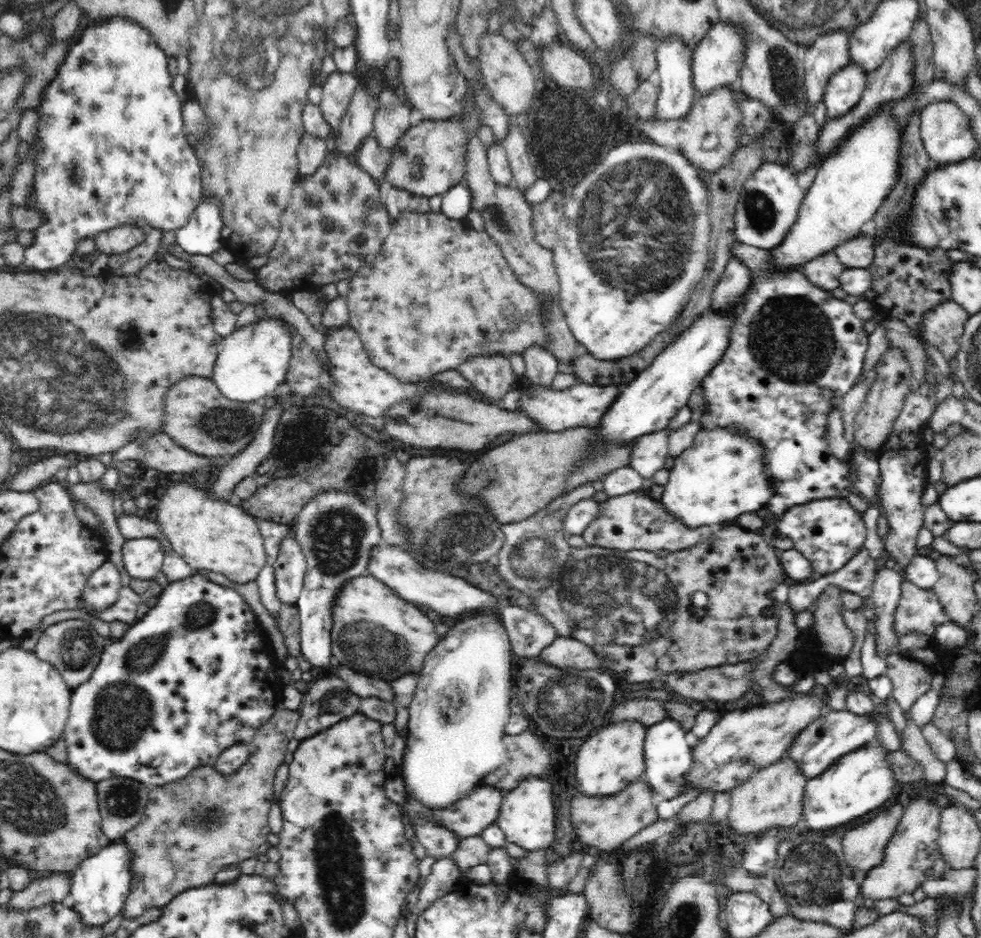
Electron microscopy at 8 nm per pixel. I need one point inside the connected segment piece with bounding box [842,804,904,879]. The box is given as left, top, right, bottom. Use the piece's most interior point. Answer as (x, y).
(864, 847)

